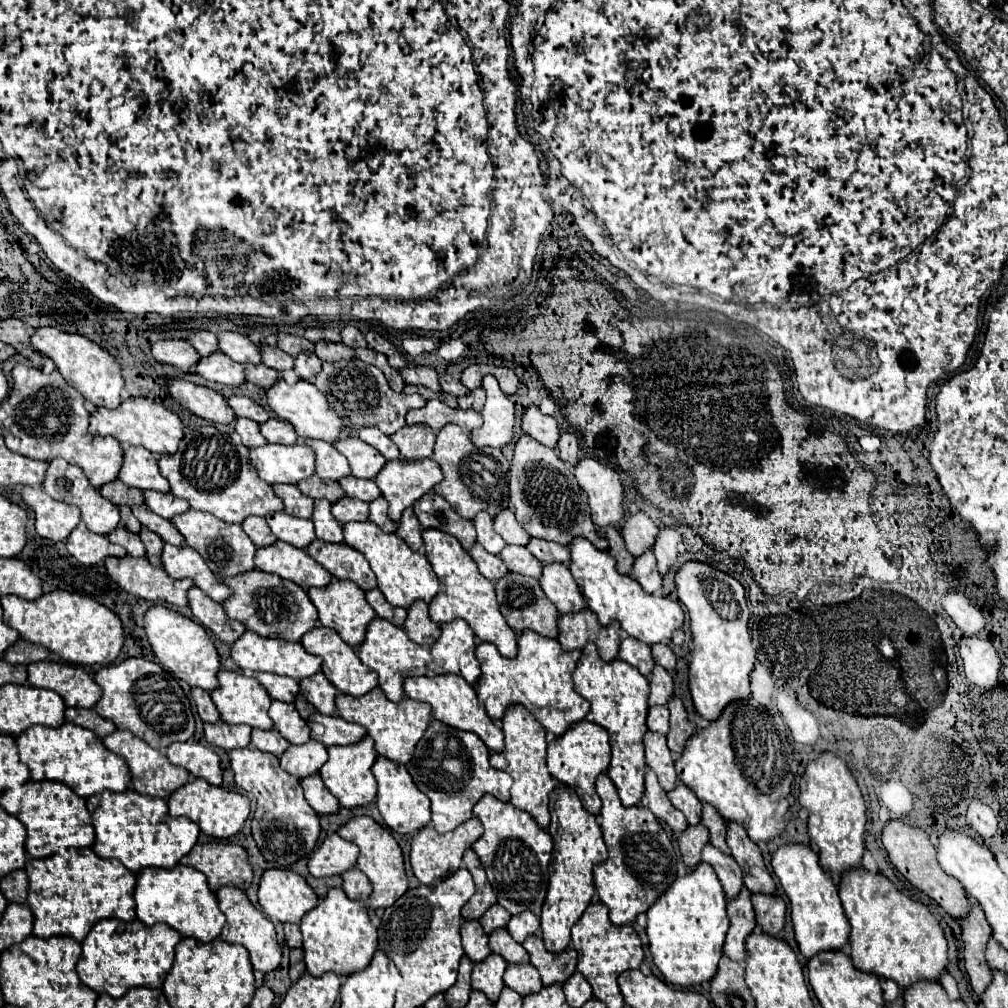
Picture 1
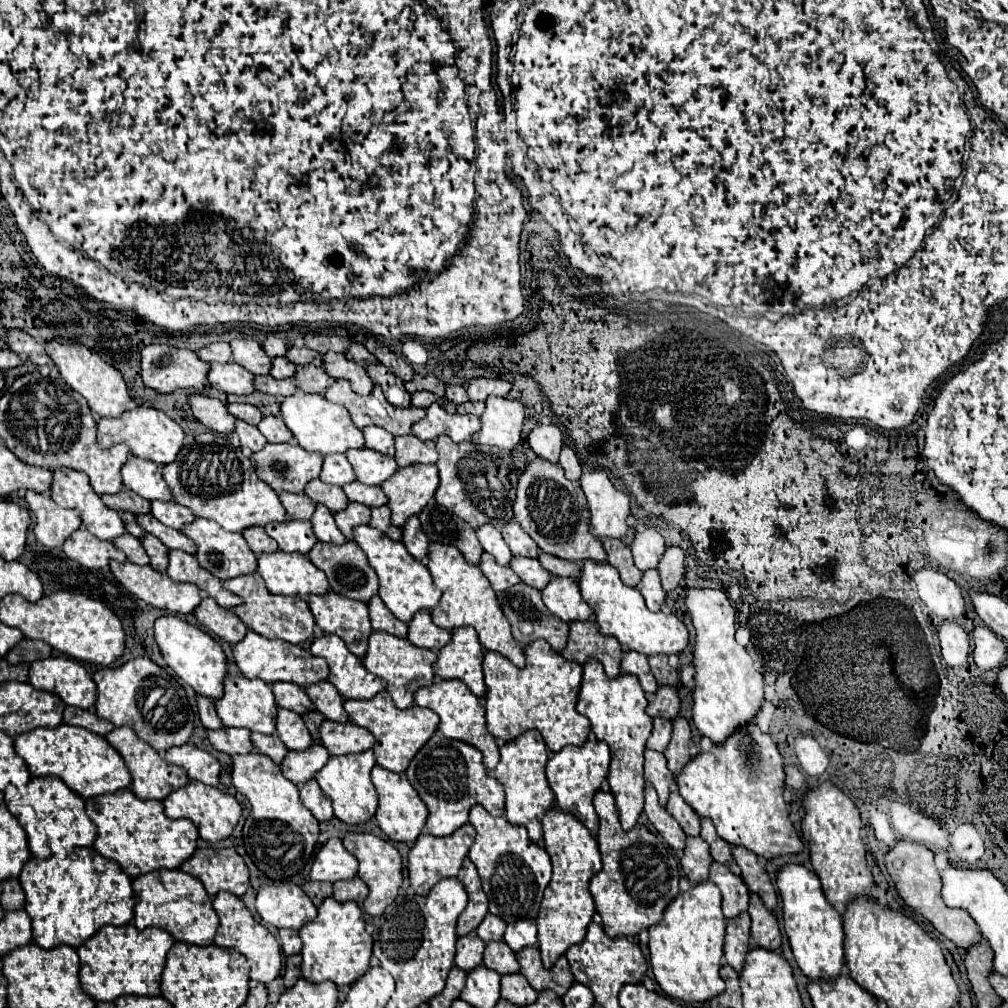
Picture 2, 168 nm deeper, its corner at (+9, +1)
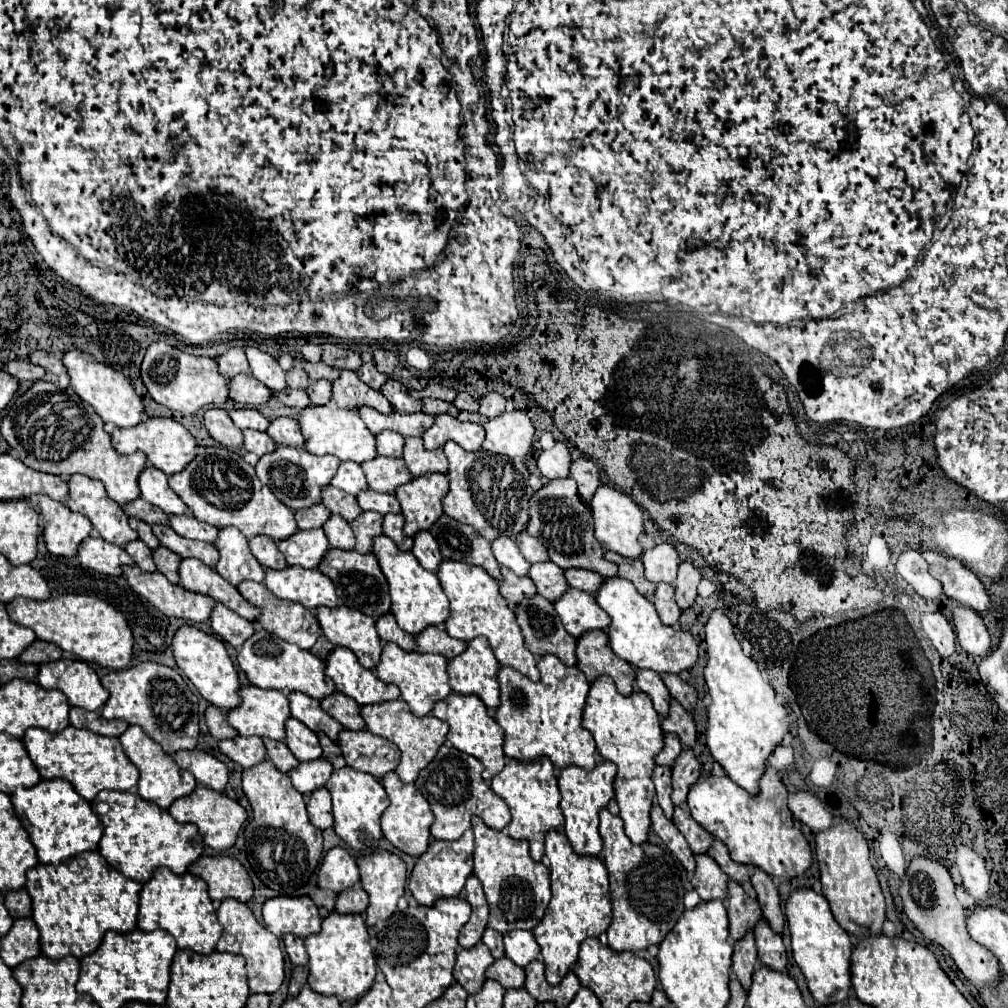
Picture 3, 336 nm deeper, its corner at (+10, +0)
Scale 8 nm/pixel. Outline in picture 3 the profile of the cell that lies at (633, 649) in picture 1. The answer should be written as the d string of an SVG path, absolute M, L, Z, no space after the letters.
M637 670L635 684L637 684L637 688L641 692L645 692L653 700L653 706L655 706L657 714L661 714L665 718L669 714L671 694L669 694L667 686L663 684L663 678L657 676L655 672L641 672L641 670Z

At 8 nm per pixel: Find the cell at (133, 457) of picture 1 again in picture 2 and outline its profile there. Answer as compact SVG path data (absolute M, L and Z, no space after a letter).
M130 455L128 461L122 465L122 485L150 501L172 501L170 489L166 487L160 471L162 467L154 461Z

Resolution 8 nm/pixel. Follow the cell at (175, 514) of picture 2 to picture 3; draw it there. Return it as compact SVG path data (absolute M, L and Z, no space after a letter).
M169 516L169 518L171 518L171 528L183 538L211 542L211 544L217 540L219 528L199 522L195 516Z

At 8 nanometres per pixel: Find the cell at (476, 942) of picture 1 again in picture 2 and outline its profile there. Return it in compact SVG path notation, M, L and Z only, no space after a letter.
M468 933L464 937L458 937L456 941L456 967L464 971L472 971L482 963L482 953L484 953L486 943L476 935Z

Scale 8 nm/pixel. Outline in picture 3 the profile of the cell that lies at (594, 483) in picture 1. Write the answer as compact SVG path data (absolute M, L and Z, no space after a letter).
M601 486L593 496L591 510L595 518L595 536L605 550L613 550L625 558L643 556L643 546L639 538L645 534L645 516L643 510L627 494L609 486Z

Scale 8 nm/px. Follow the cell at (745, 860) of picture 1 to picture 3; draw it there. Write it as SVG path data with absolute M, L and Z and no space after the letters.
M753 868L753 876L751 876L751 884L757 890L757 900L761 904L763 916L769 922L771 930L781 934L783 926L785 926L785 916L781 910L781 900L779 900L779 892L777 886L773 882L771 876L767 876L765 872L761 872L759 868Z

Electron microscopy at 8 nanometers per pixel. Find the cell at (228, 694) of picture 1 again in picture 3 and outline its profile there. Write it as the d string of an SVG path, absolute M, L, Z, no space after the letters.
M245 686L239 692L241 706L229 710L227 718L241 736L285 740L285 720L291 718L289 698L277 690Z

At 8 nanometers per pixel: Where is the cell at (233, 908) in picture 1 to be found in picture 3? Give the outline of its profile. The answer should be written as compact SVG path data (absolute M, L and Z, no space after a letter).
M223 900L217 910L217 916L223 926L223 934L221 940L217 942L217 950L241 954L247 960L247 978L249 978L251 992L263 992L263 994L277 992L285 980L285 956L279 938L257 922L257 918L247 908L247 904L241 904L237 900Z

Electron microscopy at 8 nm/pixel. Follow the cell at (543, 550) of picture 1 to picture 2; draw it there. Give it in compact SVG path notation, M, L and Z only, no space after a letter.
M540 553L540 555L538 555L538 561L540 561L540 565L542 565L546 571L550 571L552 575L578 577L578 563L574 563L574 561L558 559L558 557L546 555L546 553Z

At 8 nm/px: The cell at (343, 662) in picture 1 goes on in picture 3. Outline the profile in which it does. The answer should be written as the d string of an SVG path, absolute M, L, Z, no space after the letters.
M335 648L327 658L325 674L335 682L337 690L353 698L357 704L381 704L399 698L399 688L381 682L375 672L363 668L349 648Z

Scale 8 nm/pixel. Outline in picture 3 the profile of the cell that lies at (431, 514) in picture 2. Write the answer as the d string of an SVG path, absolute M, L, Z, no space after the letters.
M441 516L441 520L437 520L437 524L433 524L429 532L437 540L445 560L457 560L457 562L481 566L497 582L503 578L499 570L499 562L491 552L491 542L485 540L473 528L449 516Z

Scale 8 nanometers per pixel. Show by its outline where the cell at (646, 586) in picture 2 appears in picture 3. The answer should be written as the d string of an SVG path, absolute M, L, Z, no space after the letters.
M657 584L657 592L655 592L655 598L653 598L653 604L655 604L657 614L663 620L663 624L675 626L679 622L681 610L677 608L671 584Z

